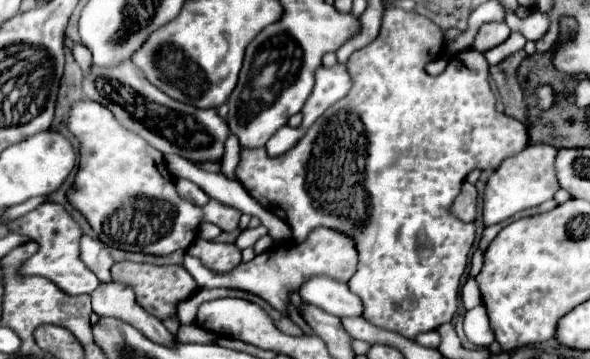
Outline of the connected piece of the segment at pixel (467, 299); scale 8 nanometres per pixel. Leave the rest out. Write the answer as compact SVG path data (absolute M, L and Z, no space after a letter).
M468 278L468 282L464 284L464 288L462 288L462 302L464 302L466 310L482 304L482 294L480 294L480 288L476 284L476 278Z

